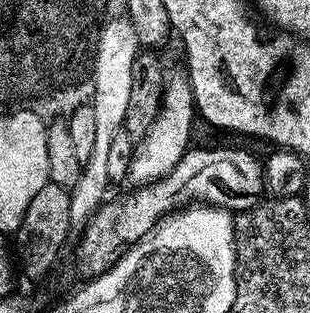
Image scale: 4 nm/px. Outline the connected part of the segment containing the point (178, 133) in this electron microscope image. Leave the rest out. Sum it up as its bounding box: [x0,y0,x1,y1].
[127,77,195,187]

